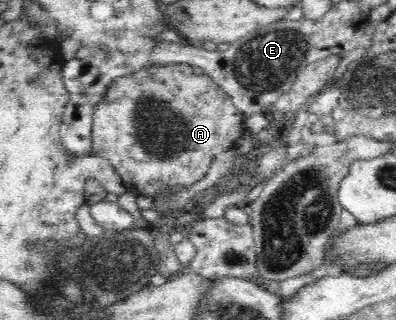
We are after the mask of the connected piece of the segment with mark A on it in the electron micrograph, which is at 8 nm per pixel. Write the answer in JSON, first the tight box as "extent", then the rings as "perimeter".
{"extent":[91,63,247,198],"perimeter":[[[173,63],[167,65],[167,67],[159,67],[159,69],[155,69],[155,71],[159,71],[159,73],[151,73],[151,71],[145,71],[145,69],[141,69],[141,71],[137,70],[131,73],[131,75],[117,78],[114,83],[110,83],[100,102],[95,104],[92,115],[93,123],[91,132],[93,155],[107,159],[107,162],[111,164],[115,172],[120,176],[123,186],[127,191],[133,192],[137,196],[145,195],[152,198],[163,193],[163,189],[169,189],[169,187],[189,187],[189,185],[193,185],[195,181],[201,181],[201,179],[207,175],[207,171],[211,169],[211,163],[217,159],[218,155],[221,155],[223,151],[233,149],[238,138],[244,135],[244,131],[247,131],[244,123],[244,113],[241,113],[241,111],[234,106],[232,97],[227,95],[200,67]]]}

